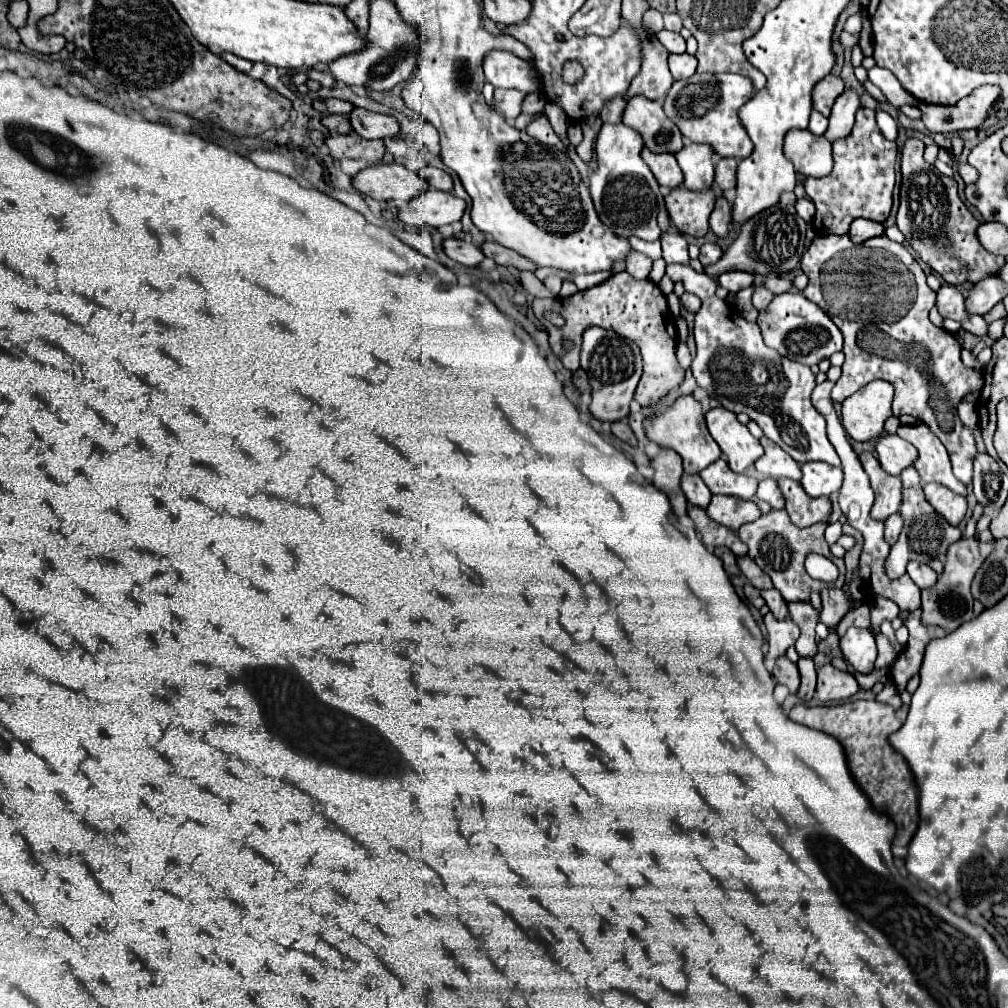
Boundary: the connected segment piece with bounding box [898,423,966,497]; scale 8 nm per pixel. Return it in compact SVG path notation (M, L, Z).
M924 423L902 425L898 429L898 435L912 443L920 453L914 467L920 473L922 483L940 483L952 489L954 493L966 497L966 485L962 485L962 481L954 477L946 447Z

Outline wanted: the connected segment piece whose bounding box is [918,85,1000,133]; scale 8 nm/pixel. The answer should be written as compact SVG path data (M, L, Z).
M978 87L968 97L960 99L952 107L942 105L926 105L920 103L922 121L934 133L950 133L960 129L976 129L986 119L986 109L996 101L1000 89L998 87Z

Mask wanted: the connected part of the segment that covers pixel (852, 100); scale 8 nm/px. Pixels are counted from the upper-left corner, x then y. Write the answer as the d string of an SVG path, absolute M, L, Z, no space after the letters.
M846 89L838 99L834 101L832 113L830 113L830 125L824 133L830 141L842 139L852 131L854 115L860 109L860 95L854 89Z

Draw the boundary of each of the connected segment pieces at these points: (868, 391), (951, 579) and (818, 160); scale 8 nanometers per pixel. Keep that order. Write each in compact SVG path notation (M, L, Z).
M872 381L842 403L842 423L854 441L870 441L882 435L884 421L892 415L894 387L888 381Z
M962 537L960 541L952 543L946 553L944 571L938 577L936 585L930 589L922 589L922 623L926 625L938 625L944 631L954 631L962 623L972 619L972 595L970 595L970 583L974 579L974 573L980 569L982 561L990 555L992 545L978 541L978 537Z
M790 129L784 137L784 155L794 163L796 171L804 177L824 177L832 171L832 145L824 135L814 135L808 129Z

